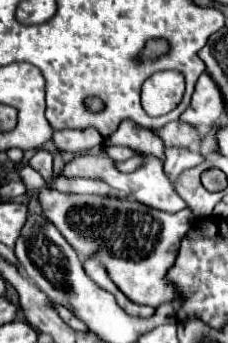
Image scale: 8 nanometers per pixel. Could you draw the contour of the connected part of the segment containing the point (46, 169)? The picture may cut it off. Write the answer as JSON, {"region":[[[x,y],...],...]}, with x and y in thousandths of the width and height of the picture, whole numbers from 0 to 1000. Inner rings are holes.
{"region":[[[167,437],[132,466],[132,484],[158,490],[193,513],[193,525],[228,519],[228,449],[211,437]]]}

